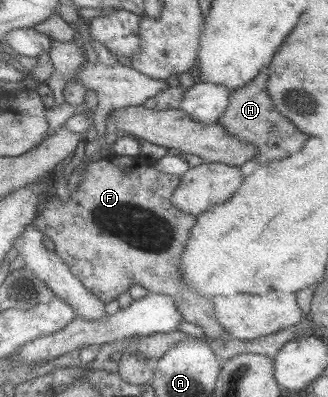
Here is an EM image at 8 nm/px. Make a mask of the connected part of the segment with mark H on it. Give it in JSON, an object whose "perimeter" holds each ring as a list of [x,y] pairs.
{"perimeter":[[[263,70],[254,81],[246,84],[242,89],[234,90],[230,105],[219,120],[231,134],[258,146],[259,154],[255,159],[263,165],[291,157],[303,150],[303,146],[309,138],[290,118],[287,118],[287,115],[278,109],[268,84],[270,84],[269,72]]]}

